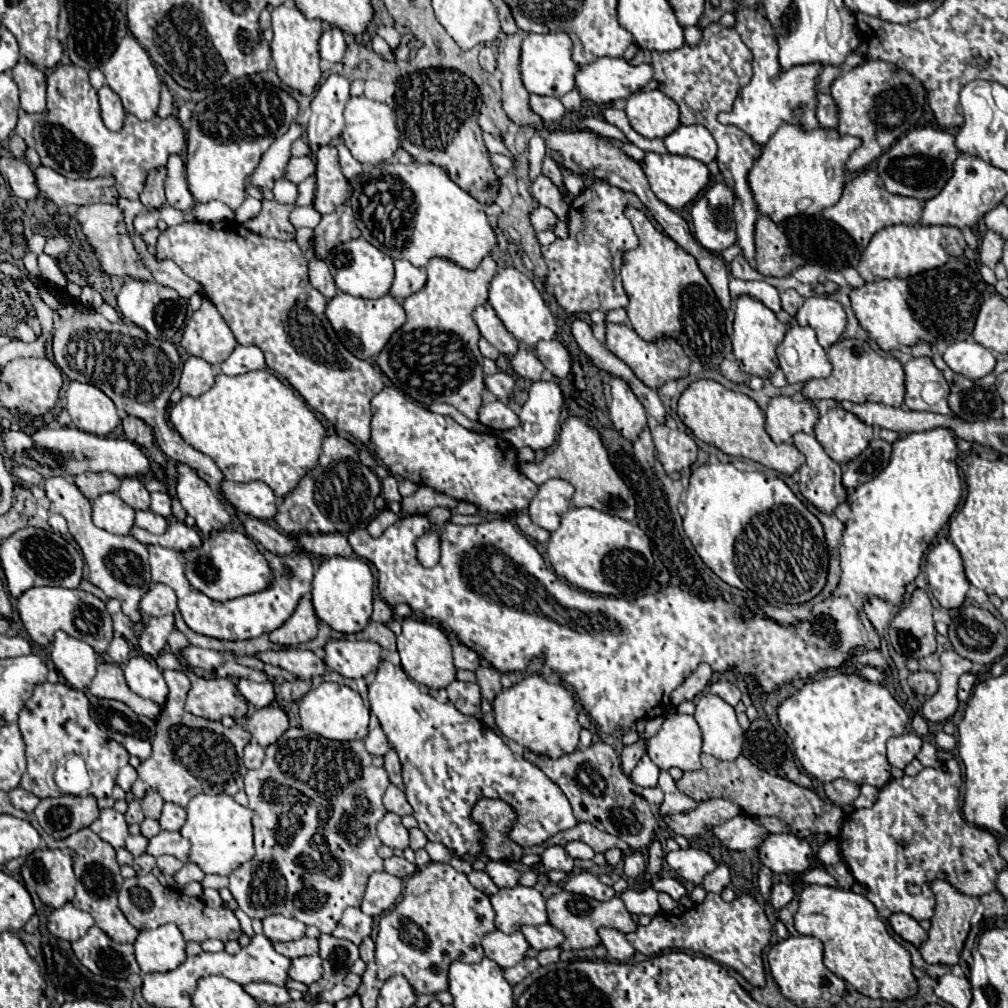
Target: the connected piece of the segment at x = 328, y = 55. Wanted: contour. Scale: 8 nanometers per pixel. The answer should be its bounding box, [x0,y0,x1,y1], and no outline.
[320,28,346,62]

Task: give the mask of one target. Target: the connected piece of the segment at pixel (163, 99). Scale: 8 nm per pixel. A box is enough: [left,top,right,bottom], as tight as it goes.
[158,84,174,118]

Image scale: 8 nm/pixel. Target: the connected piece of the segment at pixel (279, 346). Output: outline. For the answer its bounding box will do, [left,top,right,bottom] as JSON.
[156,220,384,444]

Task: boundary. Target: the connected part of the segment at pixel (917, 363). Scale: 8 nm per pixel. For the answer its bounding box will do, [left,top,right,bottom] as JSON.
[904,356,950,414]

